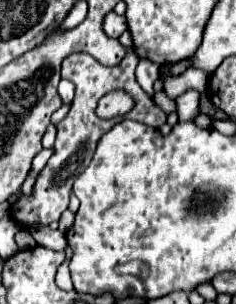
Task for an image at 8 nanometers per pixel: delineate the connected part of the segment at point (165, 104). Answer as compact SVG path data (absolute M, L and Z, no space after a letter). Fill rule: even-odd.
M158 91L158 93L154 93L154 97L152 97L152 101L164 111L164 113L172 113L172 111L176 111L176 103L172 101L172 99L168 99L162 91Z

